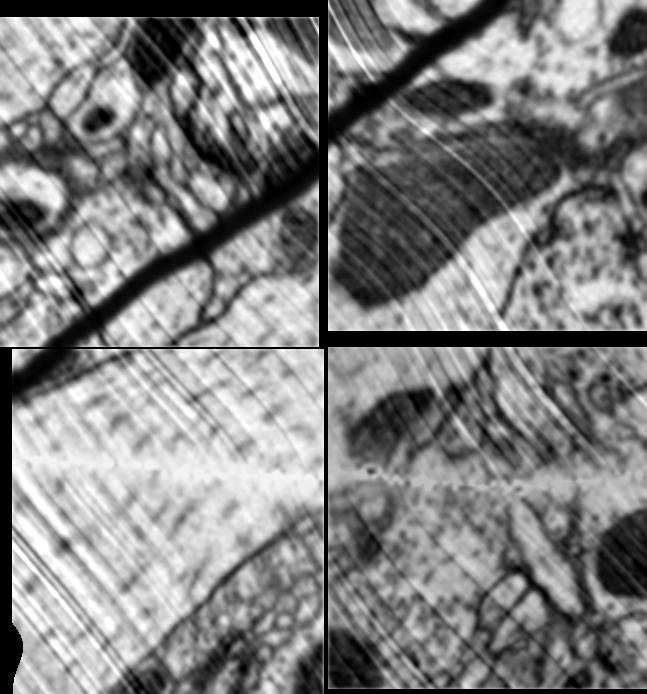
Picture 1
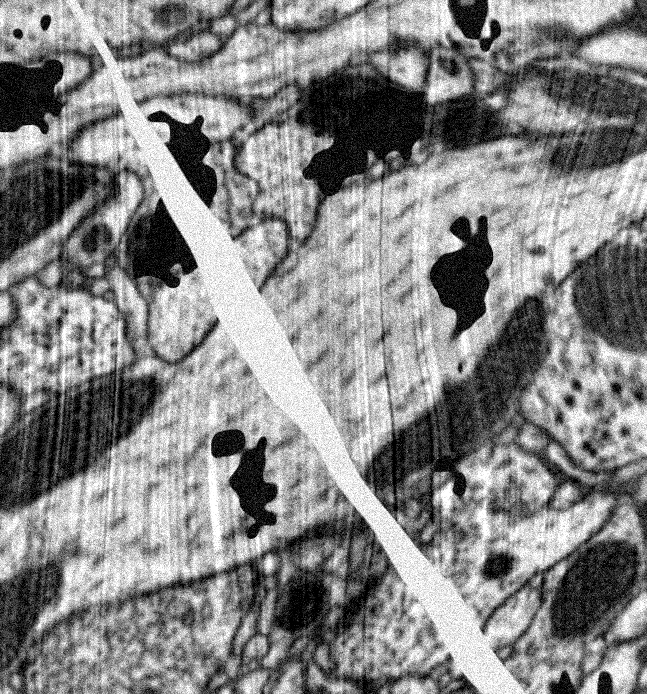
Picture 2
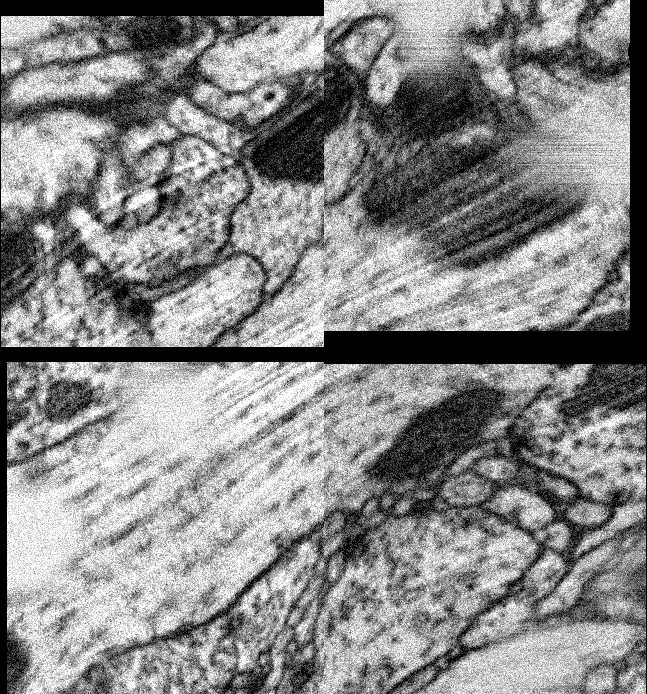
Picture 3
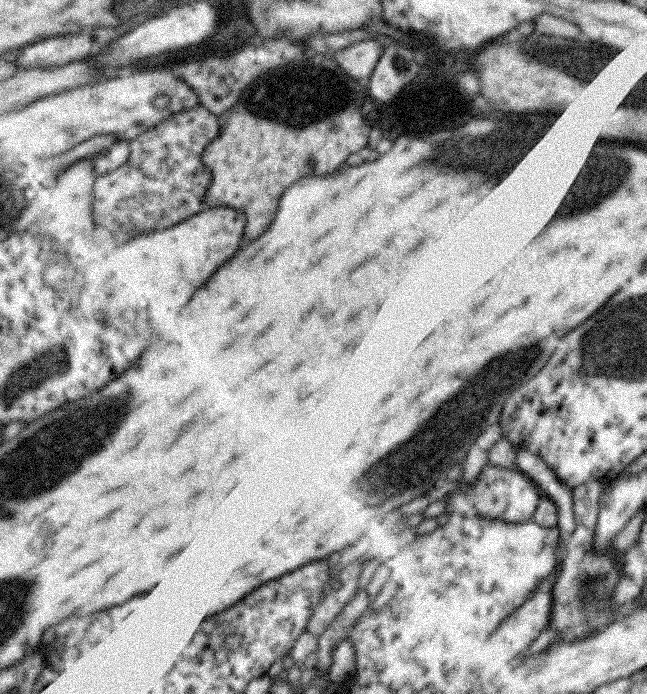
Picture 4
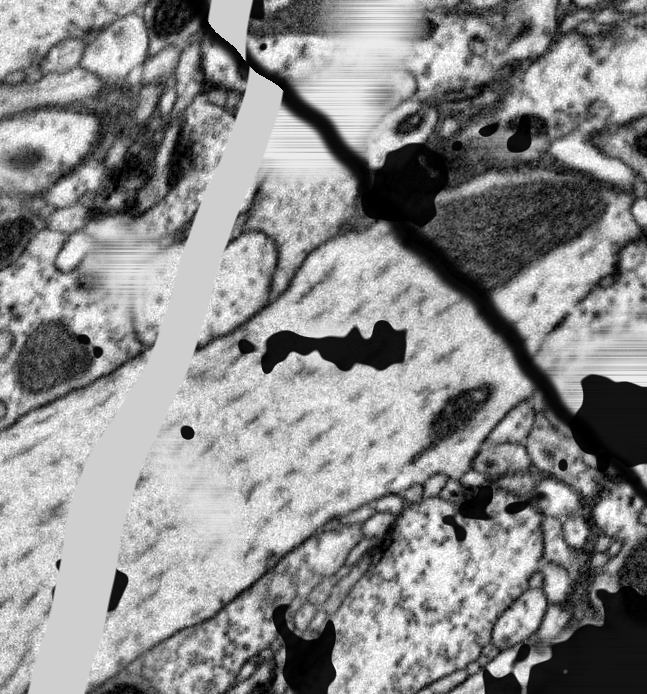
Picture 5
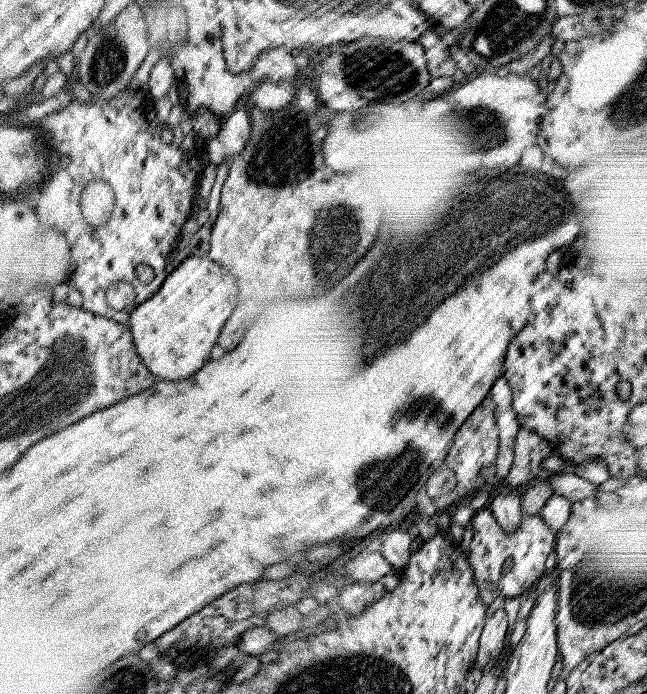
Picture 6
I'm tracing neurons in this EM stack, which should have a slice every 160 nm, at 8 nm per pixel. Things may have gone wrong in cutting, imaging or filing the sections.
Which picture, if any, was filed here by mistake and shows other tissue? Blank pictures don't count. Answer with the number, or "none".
none

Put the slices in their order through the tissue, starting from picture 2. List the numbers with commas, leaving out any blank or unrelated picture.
2, 4, 3, 5, 1, 6

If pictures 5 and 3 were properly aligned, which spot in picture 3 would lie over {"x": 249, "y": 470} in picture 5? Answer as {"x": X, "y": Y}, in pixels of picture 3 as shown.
{"x": 228, "y": 484}

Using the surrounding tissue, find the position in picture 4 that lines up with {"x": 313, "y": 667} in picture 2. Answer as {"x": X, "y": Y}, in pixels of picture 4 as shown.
{"x": 363, "y": 665}

